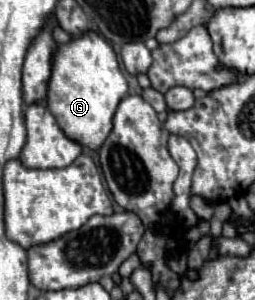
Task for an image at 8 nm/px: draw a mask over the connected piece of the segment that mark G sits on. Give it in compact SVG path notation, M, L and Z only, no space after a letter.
M97 31L85 33L85 37L71 39L69 45L59 45L53 57L53 75L49 79L49 91L47 91L47 105L53 117L57 119L61 131L81 147L99 151L105 139L109 137L113 129L113 115L119 105L119 101L127 97L127 81L119 69L119 61L115 57L113 47L107 43L105 37L101 37Z

